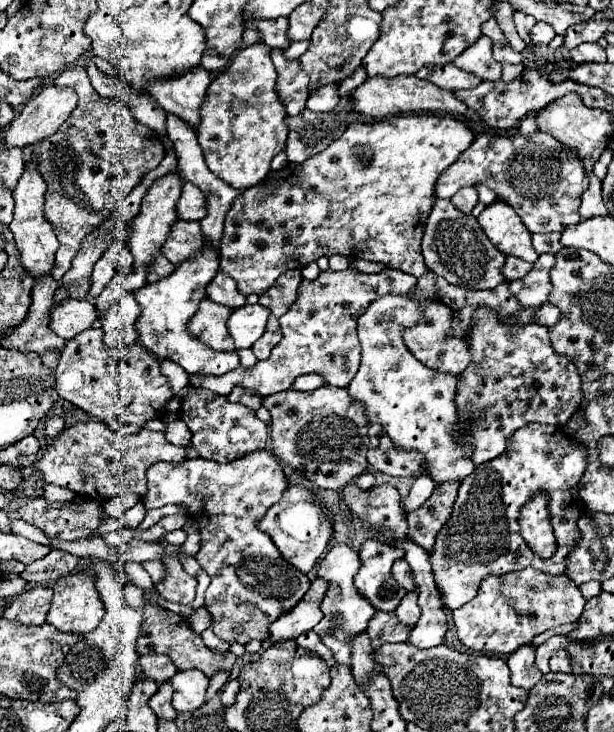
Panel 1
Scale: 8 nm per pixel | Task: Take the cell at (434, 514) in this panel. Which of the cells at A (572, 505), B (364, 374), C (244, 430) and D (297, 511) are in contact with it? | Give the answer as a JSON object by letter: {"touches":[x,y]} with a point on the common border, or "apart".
{"A":{"touches":[447,519]},"B":{"touches":[448,480]},"C":"apart","D":"apart"}

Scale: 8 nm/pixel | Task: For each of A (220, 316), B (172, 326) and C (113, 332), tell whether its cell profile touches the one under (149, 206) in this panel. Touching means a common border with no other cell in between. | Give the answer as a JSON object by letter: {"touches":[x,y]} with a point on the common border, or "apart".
{"A":"apart","B":{"touches":[141,287]},"C":{"touches":[116,302]}}

